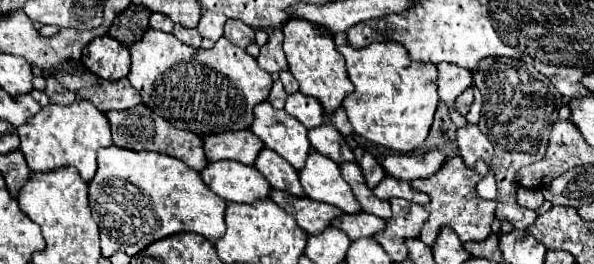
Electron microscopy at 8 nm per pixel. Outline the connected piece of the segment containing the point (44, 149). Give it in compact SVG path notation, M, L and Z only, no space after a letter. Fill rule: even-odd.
M75 102L71 106L45 106L39 114L17 128L21 138L21 152L31 172L53 172L65 166L77 168L83 182L91 182L97 170L97 150L113 144L109 122L91 102Z

